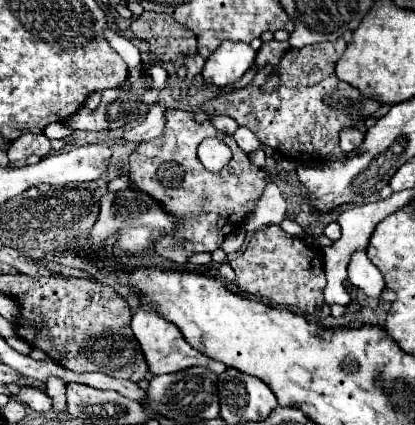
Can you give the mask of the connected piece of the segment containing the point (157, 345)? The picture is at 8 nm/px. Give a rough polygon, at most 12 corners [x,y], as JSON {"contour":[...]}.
{"contour":[[140,307],[132,331],[154,375],[226,367],[186,343],[180,329]]}

